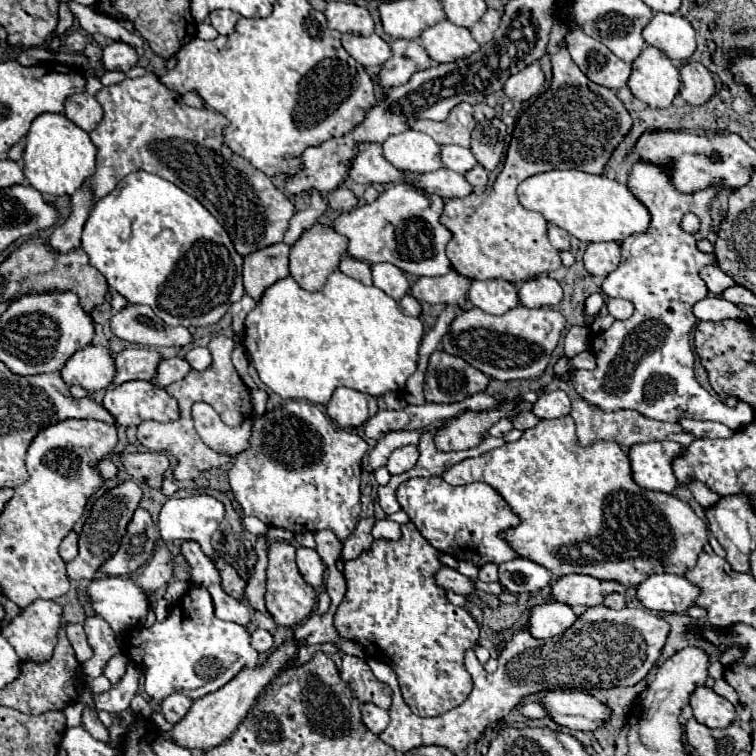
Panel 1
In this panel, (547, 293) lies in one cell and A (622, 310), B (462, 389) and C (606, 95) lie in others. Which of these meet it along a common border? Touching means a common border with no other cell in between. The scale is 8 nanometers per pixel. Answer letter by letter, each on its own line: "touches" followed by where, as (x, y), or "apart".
A: apart
B: apart
C: touches (532, 278)

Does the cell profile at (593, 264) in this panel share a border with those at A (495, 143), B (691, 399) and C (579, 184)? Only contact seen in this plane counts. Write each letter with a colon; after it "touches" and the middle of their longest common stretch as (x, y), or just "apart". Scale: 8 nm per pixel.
A: apart
B: touches (617, 265)
C: touches (604, 241)

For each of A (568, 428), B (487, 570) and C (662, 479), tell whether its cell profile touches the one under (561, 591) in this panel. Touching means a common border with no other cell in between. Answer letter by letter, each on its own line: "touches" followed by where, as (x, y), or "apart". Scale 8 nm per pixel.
A: touches (595, 578)
B: apart
C: apart

